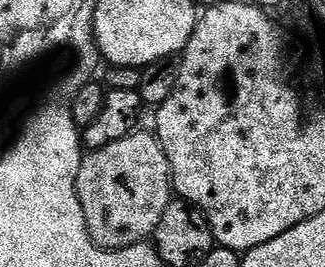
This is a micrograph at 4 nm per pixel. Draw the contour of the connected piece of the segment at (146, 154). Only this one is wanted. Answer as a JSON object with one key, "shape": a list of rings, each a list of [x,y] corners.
{"shape":[[[136,130],[117,142],[109,142],[109,146],[88,151],[81,162],[81,170],[77,174],[77,194],[85,214],[85,226],[99,248],[128,248],[150,241],[155,235],[157,222],[161,222],[161,214],[165,214],[171,205],[173,189],[165,150],[154,134],[143,131]]]}

